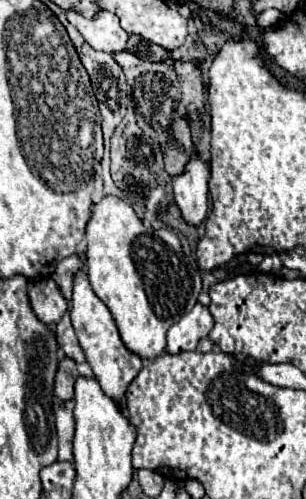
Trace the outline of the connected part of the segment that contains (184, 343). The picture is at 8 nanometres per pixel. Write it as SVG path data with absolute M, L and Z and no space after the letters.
M196 304L178 324L174 324L168 330L168 354L180 354L180 352L192 352L196 350L200 338L206 338L214 326L214 320L206 306Z

